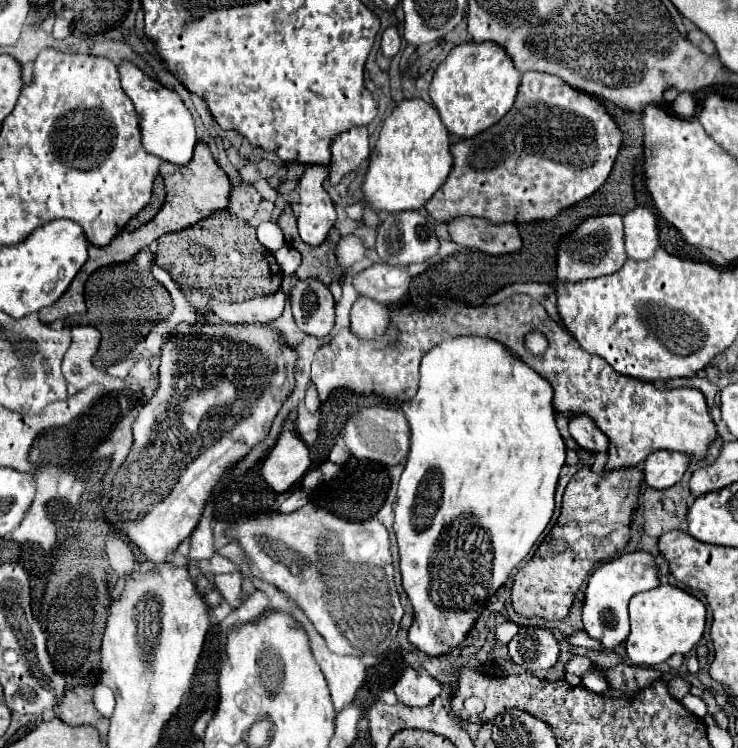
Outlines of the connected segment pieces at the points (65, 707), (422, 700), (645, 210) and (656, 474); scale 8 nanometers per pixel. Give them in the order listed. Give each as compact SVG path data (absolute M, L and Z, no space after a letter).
M83 685L65 691L55 707L55 715L67 725L97 725L101 715L93 707L93 685Z
M415 663L403 671L403 675L393 687L397 699L409 707L423 707L431 703L441 693L441 689L443 685L421 665Z
M639 205L627 215L623 215L625 223L625 247L631 259L649 259L659 247L659 225L657 213L651 207Z
M659 449L645 459L645 483L653 489L667 489L675 485L689 465L689 455L669 449Z

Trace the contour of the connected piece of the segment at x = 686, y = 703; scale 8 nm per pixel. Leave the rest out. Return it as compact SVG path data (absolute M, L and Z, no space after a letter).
M687 693L687 695L681 699L681 705L683 705L687 711L691 711L693 715L697 715L697 717L703 717L703 715L707 713L707 705L705 705L699 697L695 697L695 695L691 695L691 693Z

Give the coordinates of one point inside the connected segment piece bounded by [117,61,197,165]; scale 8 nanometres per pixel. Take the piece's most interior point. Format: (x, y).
(167, 127)

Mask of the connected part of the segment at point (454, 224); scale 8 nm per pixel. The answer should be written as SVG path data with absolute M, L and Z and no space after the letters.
M463 217L451 221L447 227L455 243L469 249L479 249L489 255L505 255L519 251L523 247L521 235L517 227L511 223L493 225L493 223L485 223L485 219Z

